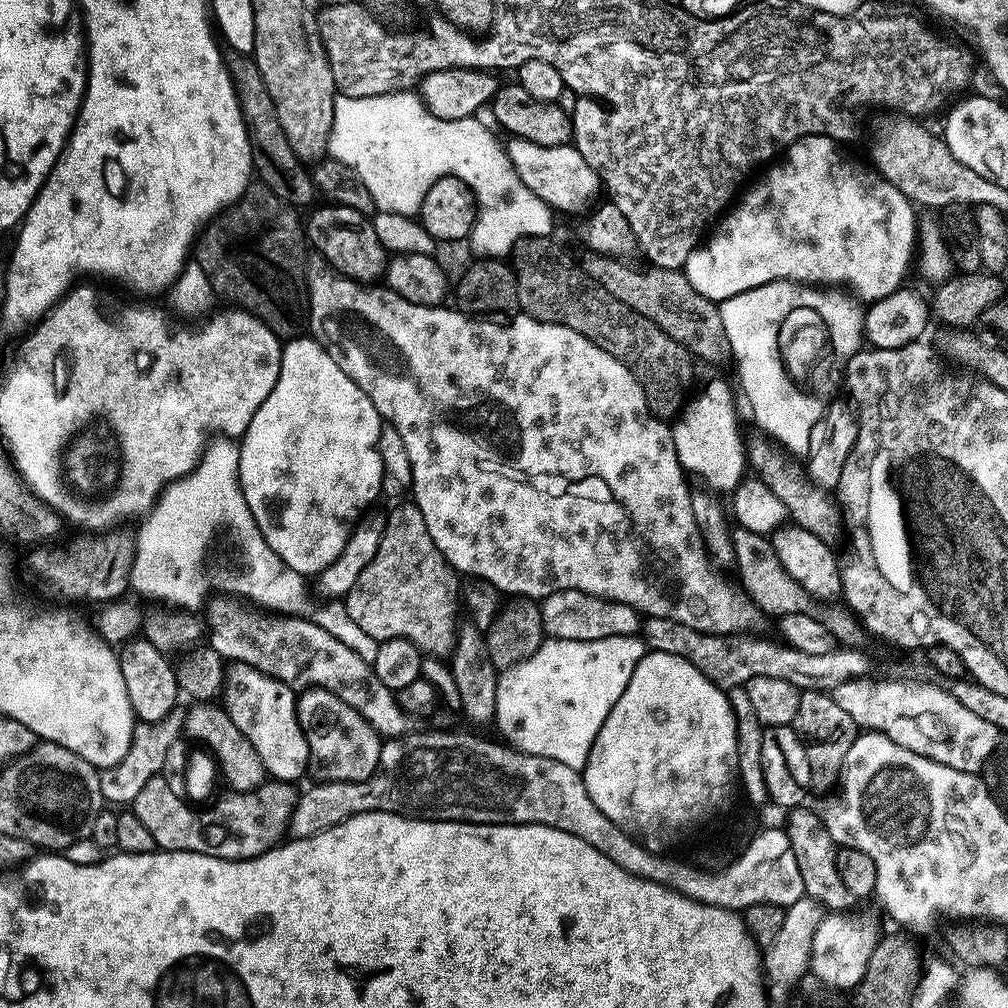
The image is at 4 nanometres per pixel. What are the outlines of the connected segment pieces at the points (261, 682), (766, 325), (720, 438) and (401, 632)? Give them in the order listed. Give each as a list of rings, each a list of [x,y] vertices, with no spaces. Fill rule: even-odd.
[[[229,663],[222,676],[222,707],[230,722],[234,722],[250,742],[264,763],[265,773],[285,782],[299,781],[299,776],[308,772],[308,743],[296,717],[298,696],[292,691],[293,685],[275,680],[249,664]]]
[[[771,280],[768,284],[731,296],[729,300],[719,301],[722,326],[730,338],[732,360],[740,371],[740,384],[744,387],[744,396],[748,399],[749,406],[752,407],[753,418],[763,433],[769,434],[798,458],[807,457],[813,450],[814,437],[808,433],[808,428],[813,427],[812,420],[816,420],[818,409],[812,396],[800,396],[791,371],[782,376],[774,350],[774,322],[780,322],[780,318],[794,304],[812,304],[828,320],[836,349],[848,357],[861,351],[862,337],[865,335],[865,313],[859,308],[859,303],[843,304],[820,291],[824,290],[817,290],[794,280]]]
[[[708,385],[704,392],[700,392],[696,397],[689,399],[685,403],[682,411],[675,417],[674,423],[671,425],[672,441],[674,442],[674,450],[680,459],[681,468],[689,473],[697,472],[706,483],[707,487],[712,490],[721,488],[726,494],[731,493],[737,484],[741,482],[746,471],[746,446],[740,436],[736,432],[728,432],[727,424],[732,424],[736,420],[735,408],[732,404],[732,394],[728,390],[716,390],[715,386]]]
[[[396,502],[391,507],[384,518],[378,554],[358,574],[358,582],[354,582],[342,603],[354,623],[377,642],[406,639],[425,657],[451,657],[458,637],[457,573],[438,546],[434,546],[434,538],[426,530],[426,518],[422,518],[422,510],[415,502]]]

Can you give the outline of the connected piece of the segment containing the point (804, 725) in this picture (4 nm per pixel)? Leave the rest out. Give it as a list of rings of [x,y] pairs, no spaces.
[[[804,690],[800,693],[798,714],[794,714],[791,726],[805,744],[806,762],[810,762],[811,791],[828,792],[835,784],[837,787],[842,780],[846,753],[858,735],[858,726],[850,714],[846,714],[846,710],[842,710],[827,691]]]

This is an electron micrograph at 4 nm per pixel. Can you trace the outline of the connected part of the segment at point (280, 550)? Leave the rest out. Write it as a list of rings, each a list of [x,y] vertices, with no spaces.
[[[292,338],[283,345],[280,354],[280,373],[274,382],[274,390],[270,390],[266,402],[262,402],[262,406],[258,406],[250,426],[242,433],[242,439],[238,444],[240,449],[240,489],[246,498],[246,506],[250,506],[250,514],[254,518],[262,538],[270,546],[270,550],[274,550],[274,554],[286,566],[292,567],[298,573],[319,574],[324,571],[326,566],[330,566],[330,562],[334,562],[334,558],[338,558],[338,554],[342,554],[348,541],[348,535],[351,534],[358,519],[356,507],[359,504],[368,504],[375,496],[381,495],[382,462],[376,449],[376,443],[380,437],[382,421],[378,410],[374,410],[374,402],[370,402],[370,398],[366,398],[363,390],[334,362],[334,358],[330,358],[327,347],[315,338],[304,339]]]

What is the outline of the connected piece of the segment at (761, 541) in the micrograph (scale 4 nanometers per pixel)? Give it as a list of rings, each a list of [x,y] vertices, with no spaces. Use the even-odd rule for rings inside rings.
[[[737,527],[731,533],[730,544],[731,542],[732,552],[736,555],[736,568],[740,571],[740,578],[744,582],[742,583],[743,591],[748,593],[765,617],[779,618],[786,614],[810,614],[816,616],[822,622],[822,626],[826,626],[826,630],[830,630],[830,634],[834,634],[834,638],[841,645],[854,649],[861,647],[864,628],[856,621],[856,616],[852,613],[855,611],[848,606],[839,608],[836,602],[821,603],[824,605],[819,608],[816,605],[819,604],[817,597],[802,590],[802,586],[798,586],[798,582],[794,582],[790,574],[786,574],[786,566],[778,562],[772,549],[772,541],[767,535],[752,533],[746,528]]]

